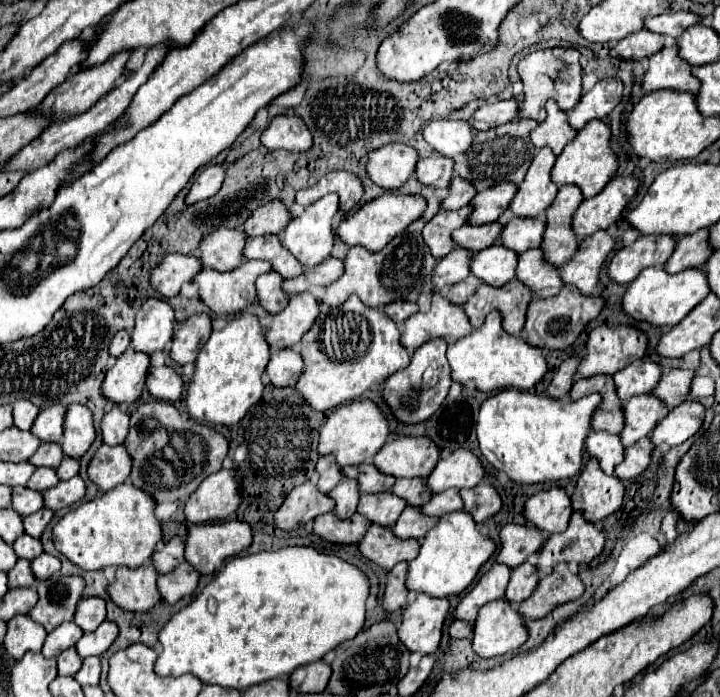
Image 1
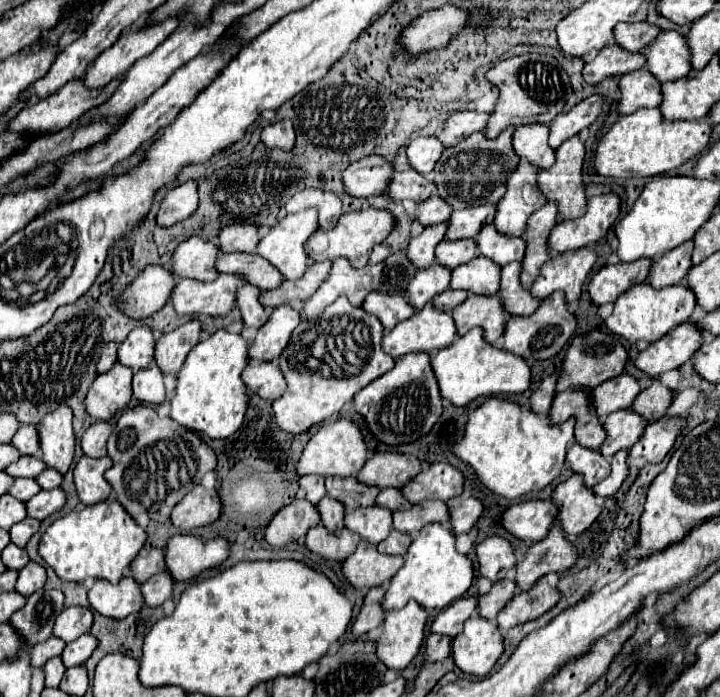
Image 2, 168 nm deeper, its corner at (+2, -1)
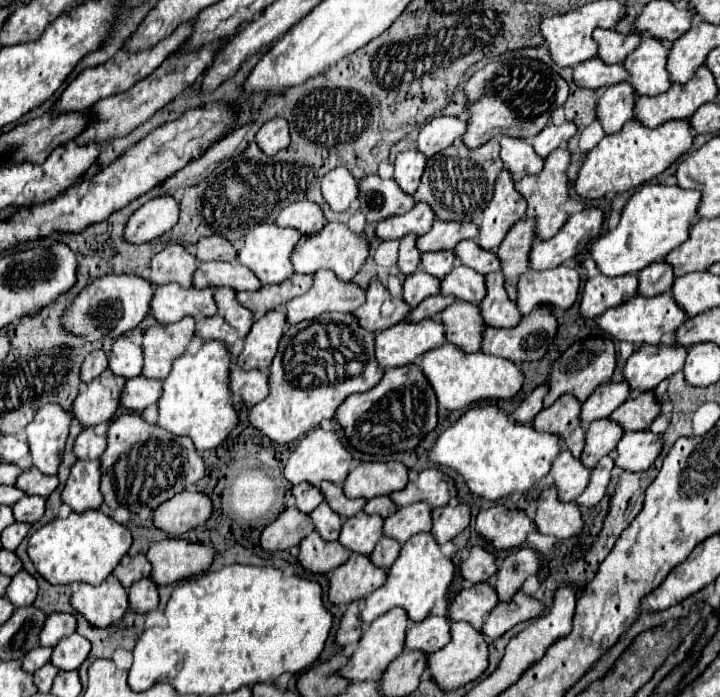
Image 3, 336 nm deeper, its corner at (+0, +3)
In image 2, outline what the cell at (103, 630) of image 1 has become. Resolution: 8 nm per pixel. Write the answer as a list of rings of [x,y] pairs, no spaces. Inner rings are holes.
[[[82,634],[80,638],[76,638],[74,642],[68,642],[64,652],[62,652],[62,664],[66,668],[72,668],[72,666],[80,666],[84,664],[90,654],[96,650],[98,642],[94,642],[94,636],[92,634]]]

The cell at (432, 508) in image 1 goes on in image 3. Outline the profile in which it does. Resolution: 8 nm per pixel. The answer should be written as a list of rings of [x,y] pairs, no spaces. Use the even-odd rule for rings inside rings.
[[[416,502],[408,508],[400,508],[384,520],[384,536],[406,542],[414,534],[432,530],[432,506],[428,502]]]

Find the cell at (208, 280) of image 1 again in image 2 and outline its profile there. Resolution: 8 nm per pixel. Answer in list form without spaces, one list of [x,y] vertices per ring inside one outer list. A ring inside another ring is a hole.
[[[220,274],[214,282],[192,282],[178,280],[170,302],[180,316],[224,316],[234,308],[234,290],[242,286],[238,278],[230,278],[230,274]]]

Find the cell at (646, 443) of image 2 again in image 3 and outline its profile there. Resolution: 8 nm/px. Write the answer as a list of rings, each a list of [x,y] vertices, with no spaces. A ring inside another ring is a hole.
[[[650,430],[628,432],[616,446],[616,466],[628,472],[644,472],[648,470],[658,454],[664,448],[664,434],[654,434]]]

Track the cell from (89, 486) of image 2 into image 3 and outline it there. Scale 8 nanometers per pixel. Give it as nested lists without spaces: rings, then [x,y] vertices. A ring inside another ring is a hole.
[[[100,460],[76,462],[72,466],[70,478],[62,490],[62,500],[70,504],[74,512],[100,508],[104,502],[100,492]]]

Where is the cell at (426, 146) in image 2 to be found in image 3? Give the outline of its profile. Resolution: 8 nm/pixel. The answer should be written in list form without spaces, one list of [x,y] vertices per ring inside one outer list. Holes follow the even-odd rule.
[[[416,148],[398,154],[398,158],[394,162],[394,168],[396,168],[394,180],[402,186],[404,192],[408,192],[408,194],[416,192],[416,188],[420,186],[420,176],[424,172],[426,160],[428,158],[424,158],[424,154],[420,154],[420,150],[416,150]]]

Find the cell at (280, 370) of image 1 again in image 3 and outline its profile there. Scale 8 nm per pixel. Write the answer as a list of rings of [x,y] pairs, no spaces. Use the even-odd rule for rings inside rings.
[[[234,366],[230,372],[230,390],[242,394],[242,400],[248,406],[254,406],[268,396],[268,374],[262,370],[242,370]]]

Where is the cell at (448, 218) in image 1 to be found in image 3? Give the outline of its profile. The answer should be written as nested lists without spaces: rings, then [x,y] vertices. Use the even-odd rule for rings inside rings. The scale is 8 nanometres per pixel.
[[[408,234],[400,240],[400,256],[398,256],[398,266],[402,274],[412,274],[420,266],[422,252],[416,250],[416,234]]]

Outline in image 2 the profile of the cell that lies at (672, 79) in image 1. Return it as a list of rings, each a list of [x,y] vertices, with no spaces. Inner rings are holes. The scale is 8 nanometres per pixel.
[[[636,70],[634,74],[626,74],[618,80],[620,100],[618,100],[618,116],[634,114],[638,108],[656,108],[662,102],[662,92],[658,82],[646,74],[646,70]]]

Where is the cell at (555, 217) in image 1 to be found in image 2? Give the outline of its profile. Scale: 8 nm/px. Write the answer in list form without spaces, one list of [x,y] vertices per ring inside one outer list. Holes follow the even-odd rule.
[[[546,202],[538,212],[534,212],[526,222],[526,254],[522,258],[520,282],[524,288],[530,288],[534,278],[538,276],[540,266],[550,260],[550,250],[546,246],[546,238],[550,230],[556,226],[556,206]]]

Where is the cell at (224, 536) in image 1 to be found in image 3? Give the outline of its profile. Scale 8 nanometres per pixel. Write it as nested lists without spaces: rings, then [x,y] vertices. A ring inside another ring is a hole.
[[[166,538],[152,544],[146,556],[152,564],[152,580],[158,586],[164,586],[200,572],[208,572],[216,550],[214,546],[206,546],[202,542]]]

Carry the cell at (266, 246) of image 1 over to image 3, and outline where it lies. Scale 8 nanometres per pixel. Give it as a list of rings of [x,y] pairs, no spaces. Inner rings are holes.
[[[202,262],[194,274],[194,288],[230,286],[234,290],[260,290],[264,284],[246,268],[232,262]]]

